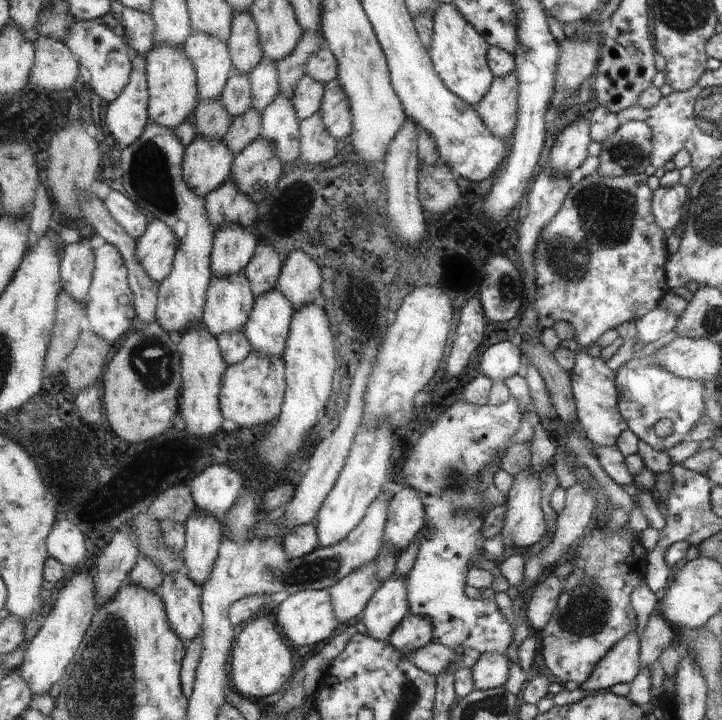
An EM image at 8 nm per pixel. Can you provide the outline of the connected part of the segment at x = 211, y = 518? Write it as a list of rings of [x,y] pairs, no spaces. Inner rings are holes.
[[[196,508],[186,523],[186,546],[182,552],[187,576],[195,584],[203,586],[211,578],[222,542],[222,522],[214,514]]]

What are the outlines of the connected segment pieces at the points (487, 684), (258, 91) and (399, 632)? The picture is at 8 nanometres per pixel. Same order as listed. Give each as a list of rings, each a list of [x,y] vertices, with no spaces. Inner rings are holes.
[[[499,652],[483,653],[472,667],[475,688],[485,691],[506,686],[511,672],[509,658]]]
[[[264,58],[250,74],[252,81],[253,108],[262,115],[280,94],[279,74],[273,60]]]
[[[409,614],[404,623],[393,632],[389,644],[397,653],[408,657],[411,652],[417,652],[432,643],[433,636],[433,624],[429,619]]]

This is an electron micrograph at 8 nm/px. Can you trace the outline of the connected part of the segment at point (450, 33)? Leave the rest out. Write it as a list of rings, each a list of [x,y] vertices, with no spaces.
[[[453,2],[442,4],[433,16],[433,40],[428,54],[432,58],[433,65],[436,66],[437,74],[462,100],[473,106],[480,104],[496,80],[488,64],[488,52],[492,46],[457,10]]]

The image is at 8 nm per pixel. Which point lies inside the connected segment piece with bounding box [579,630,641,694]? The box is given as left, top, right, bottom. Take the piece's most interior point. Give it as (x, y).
(621, 665)

